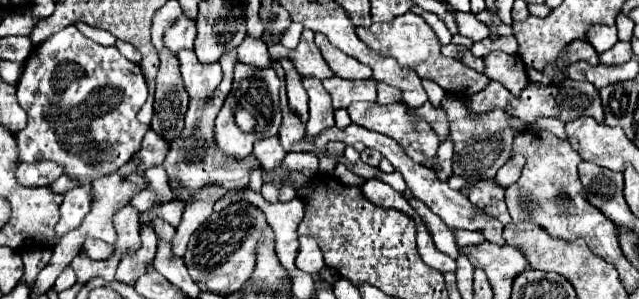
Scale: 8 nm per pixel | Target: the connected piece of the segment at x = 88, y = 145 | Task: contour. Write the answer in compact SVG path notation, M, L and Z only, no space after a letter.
M69 25L47 37L41 45L33 47L31 55L23 63L23 73L17 83L17 99L29 117L27 127L17 133L19 161L55 161L59 165L65 165L67 175L81 181L81 187L65 193L65 201L61 205L61 221L57 223L55 233L57 237L63 237L67 231L81 225L83 217L89 213L93 179L117 171L137 153L137 149L141 149L141 139L149 127L137 121L137 111L147 99L147 83L141 67L125 59L115 45L103 47L87 39L75 25Z

